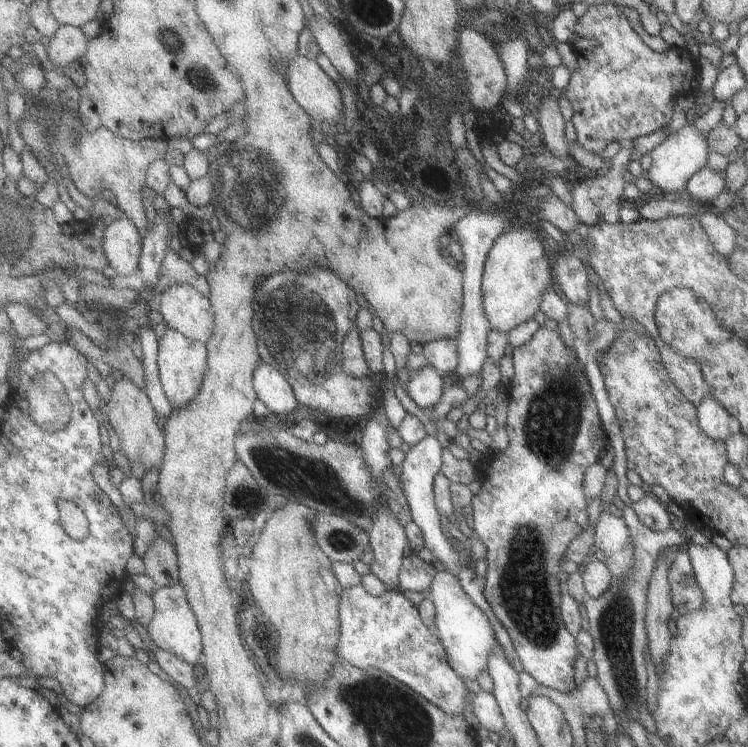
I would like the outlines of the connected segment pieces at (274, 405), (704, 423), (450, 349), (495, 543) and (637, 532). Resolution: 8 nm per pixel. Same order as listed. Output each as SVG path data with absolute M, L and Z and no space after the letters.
M262 362L258 366L254 372L254 387L260 402L272 413L286 415L297 412L301 407L288 380L270 364Z
M706 393L702 401L695 406L697 409L697 422L702 431L713 439L725 442L731 434L729 430L730 414L709 393Z
M440 338L421 346L420 353L441 376L448 375L457 366L457 343L454 339Z
M544 325L539 326L534 336L532 336L526 344L515 348L513 355L514 376L512 376L512 379L509 381L510 384L508 385L510 388L510 398L507 398L508 420L506 420L506 429L508 431L508 438L510 439L508 440L509 444L506 446L506 450L496 453L492 464L490 464L488 470L486 470L486 478L484 478L484 482L481 483L482 488L480 488L480 492L471 499L470 506L472 513L469 524L474 530L474 535L480 539L486 547L485 561L487 562L487 574L483 591L484 598L486 598L486 601L490 604L494 615L498 617L506 631L508 631L508 635L510 635L510 639L512 639L512 643L514 643L514 655L520 660L520 663L522 663L524 671L530 674L537 683L544 687L566 693L576 687L576 682L574 681L574 663L579 655L579 651L576 647L575 636L566 629L561 616L559 608L561 598L559 592L560 582L557 580L557 574L562 571L561 564L564 561L564 554L568 544L570 544L572 540L575 540L590 524L590 518L586 511L589 501L587 500L584 489L585 475L590 469L590 466L593 466L599 461L603 449L608 446L608 438L607 434L602 429L601 419L597 412L595 398L591 392L585 366L577 359L575 349L566 346L564 340L562 340L562 336L560 336L559 330L551 330L550 328L545 328Z
M623 503L622 519L630 532L635 551L633 570L629 578L622 583L612 579L611 586L598 598L589 598L583 607L588 615L589 633L594 639L594 656L598 677L604 693L607 695L611 710L620 724L627 731L629 721L640 720L642 704L646 703L647 670L645 654L647 652L647 635L645 632L645 609L647 589L653 574L659 553L665 547L685 547L687 534L680 534L672 527L665 531L647 528L638 519L630 504Z

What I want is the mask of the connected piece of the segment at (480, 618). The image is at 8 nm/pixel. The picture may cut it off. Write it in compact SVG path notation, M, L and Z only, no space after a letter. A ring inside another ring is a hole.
M447 571L434 574L429 590L429 600L432 600L436 612L433 630L444 646L449 666L458 677L476 681L481 672L487 672L487 659L495 647L500 645L489 618L468 599L457 578Z

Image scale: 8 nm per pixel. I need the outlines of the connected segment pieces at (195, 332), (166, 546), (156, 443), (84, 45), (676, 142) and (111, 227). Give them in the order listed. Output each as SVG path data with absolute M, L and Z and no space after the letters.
M176 284L165 290L159 302L169 327L206 344L212 339L217 319L210 297L190 284Z
M161 537L143 558L146 574L162 587L172 587L181 582L181 567L176 546Z
M123 376L121 380L115 382L105 410L119 435L121 451L124 455L132 461L143 463L148 469L152 467L160 469L167 454L167 439L165 438L165 430L162 430L158 424L157 410L146 390L138 386L132 379Z
M62 25L46 46L48 57L59 69L70 67L76 60L80 61L88 53L91 40L84 34L82 28Z
M694 123L684 124L680 130L672 132L649 153L652 158L649 180L666 195L674 195L680 192L688 180L707 164L709 154L707 137L698 130Z
M127 216L109 221L105 228L103 250L119 275L135 275L141 268L144 237Z

